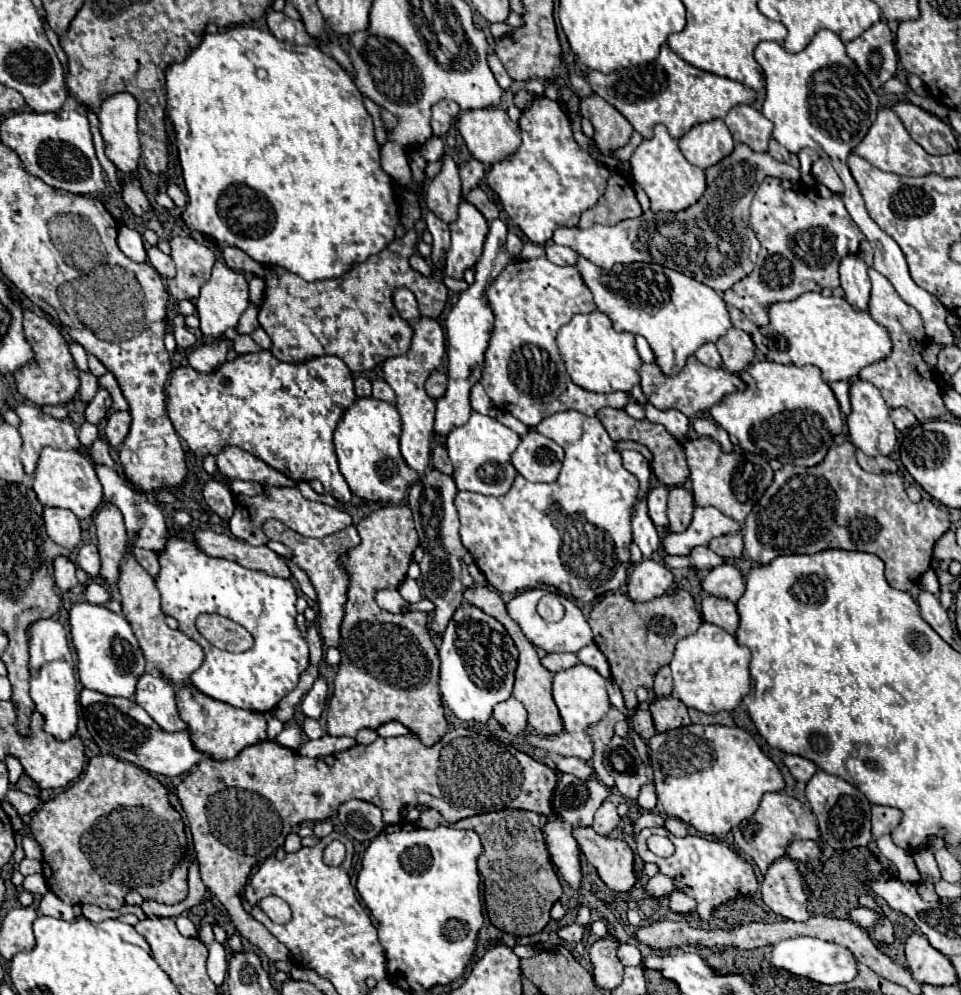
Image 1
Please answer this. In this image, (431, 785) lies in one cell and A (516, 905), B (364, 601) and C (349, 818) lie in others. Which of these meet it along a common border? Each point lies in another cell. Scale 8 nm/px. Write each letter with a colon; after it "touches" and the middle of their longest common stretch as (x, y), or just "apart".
A: touches (501, 809)
B: touches (425, 744)
C: touches (367, 802)

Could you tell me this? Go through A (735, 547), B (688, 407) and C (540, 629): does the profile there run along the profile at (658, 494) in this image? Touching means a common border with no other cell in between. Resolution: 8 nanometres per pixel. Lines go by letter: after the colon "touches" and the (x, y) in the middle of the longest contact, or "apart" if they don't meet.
A: apart
B: apart
C: apart

